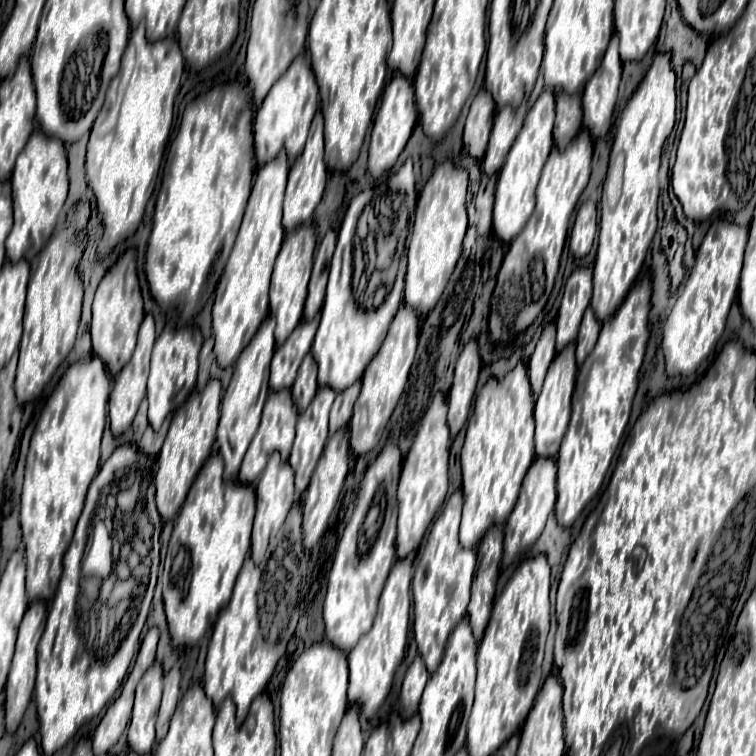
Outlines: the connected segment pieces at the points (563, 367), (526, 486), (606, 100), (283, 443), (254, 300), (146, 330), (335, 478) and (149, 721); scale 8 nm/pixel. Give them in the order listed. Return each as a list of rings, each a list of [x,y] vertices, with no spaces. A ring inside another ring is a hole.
[[[571,343],[567,351],[559,351],[551,361],[551,367],[547,369],[543,387],[535,401],[535,415],[533,415],[535,417],[535,449],[537,449],[537,455],[541,457],[555,457],[559,451],[559,443],[565,435],[565,429],[571,417],[571,393],[575,385],[575,373],[577,373],[575,343]]]
[[[535,459],[535,463],[531,463],[531,471],[527,471],[527,479],[523,479],[523,491],[519,493],[519,499],[515,503],[515,511],[511,511],[511,515],[505,523],[503,565],[513,563],[541,535],[541,531],[545,527],[545,521],[547,521],[549,513],[553,511],[555,501],[557,501],[555,477],[557,477],[557,467],[555,467],[553,459]]]
[[[613,33],[599,69],[583,89],[583,125],[591,131],[593,137],[603,137],[609,133],[613,109],[617,103],[619,81],[621,81],[619,37],[617,33]]]
[[[269,391],[267,403],[263,407],[259,429],[257,429],[255,439],[251,441],[251,447],[247,449],[247,455],[243,457],[243,463],[241,463],[241,471],[239,471],[241,483],[251,483],[263,473],[263,469],[267,465],[267,457],[271,451],[279,451],[283,459],[289,457],[291,445],[295,439],[295,421],[297,421],[297,407],[293,403],[291,391],[283,391],[283,395],[271,395],[271,391]]]
[[[279,155],[279,159],[271,159],[271,163],[265,163],[255,171],[255,183],[243,215],[243,223],[235,239],[235,247],[231,251],[231,259],[227,259],[227,267],[223,269],[219,287],[215,289],[213,337],[215,355],[221,367],[231,365],[239,357],[239,353],[251,341],[269,311],[271,269],[285,235],[281,225],[281,201],[287,173],[289,161],[285,155]]]
[[[145,313],[143,323],[139,327],[139,335],[137,335],[137,347],[135,347],[129,363],[113,379],[113,391],[111,391],[111,397],[109,397],[109,417],[111,417],[113,435],[123,433],[131,425],[131,421],[135,417],[135,411],[137,411],[141,399],[145,397],[145,383],[147,383],[147,375],[149,375],[149,357],[151,357],[151,347],[153,347],[155,335],[157,333],[155,333],[153,315]]]
[[[343,427],[343,431],[335,431],[335,435],[331,435],[327,439],[327,447],[323,449],[323,459],[319,459],[319,463],[315,467],[315,475],[311,475],[311,483],[303,495],[303,533],[305,533],[303,545],[305,545],[305,549],[311,549],[325,533],[329,515],[333,513],[333,509],[339,501],[343,481],[349,471],[349,461],[351,461],[349,431]]]
[[[155,661],[139,683],[141,693],[135,695],[133,715],[127,729],[129,747],[139,755],[149,753],[155,743],[155,721],[161,701],[161,685],[163,685],[163,667],[159,661]]]

